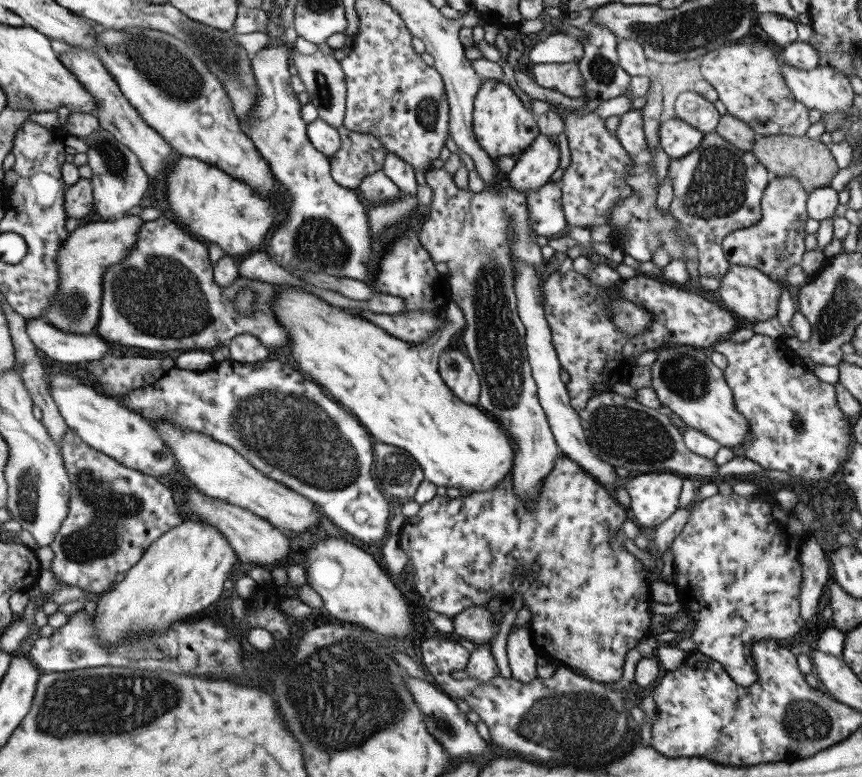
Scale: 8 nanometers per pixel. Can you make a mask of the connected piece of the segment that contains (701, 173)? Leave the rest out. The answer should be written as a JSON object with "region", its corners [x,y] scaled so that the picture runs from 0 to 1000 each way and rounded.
{"region":[[[826,170],[818,172],[814,185],[798,201],[778,205],[774,225],[782,247],[776,273],[810,319],[811,355],[836,359],[848,341],[839,322],[840,305],[881,286],[883,257],[896,224],[875,198],[857,193]]]}

